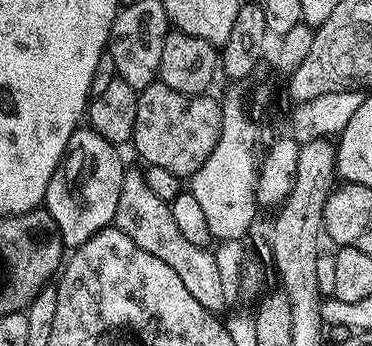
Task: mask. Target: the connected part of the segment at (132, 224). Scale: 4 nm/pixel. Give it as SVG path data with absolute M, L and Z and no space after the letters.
M128 169L124 172L122 193L118 193L114 226L122 233L126 233L126 237L130 237L130 241L134 241L138 249L146 249L146 253L158 257L158 261L164 262L165 265L170 265L170 269L178 273L182 285L186 285L190 297L198 301L198 305L213 313L225 310L221 274L218 273L213 252L208 247L199 247L191 241L186 241L182 233L178 233L178 224L174 221L171 206L166 201L162 201L162 197L151 192L150 185L146 185L144 176L139 170Z

